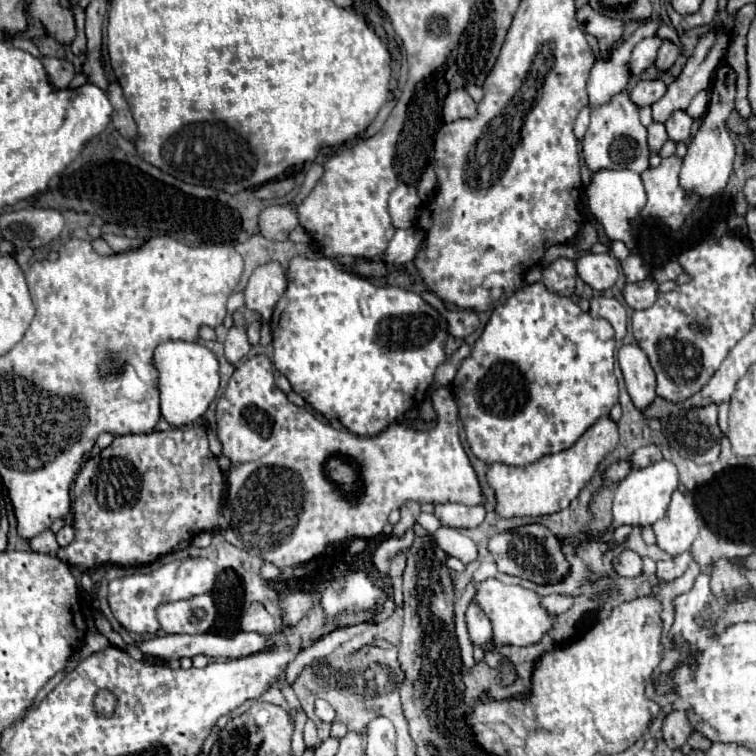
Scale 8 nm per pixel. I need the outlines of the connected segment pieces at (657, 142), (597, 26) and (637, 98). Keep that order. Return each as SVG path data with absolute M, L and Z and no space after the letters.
M651 123L651 125L649 125L649 139L647 139L649 151L651 151L651 153L659 151L659 149L663 147L665 141L667 141L665 125L663 125L663 123Z
M589 5L577 9L577 21L581 23L581 29L585 33L591 33L595 35L599 41L599 47L601 47L601 55L607 57L609 55L609 45L621 37L621 29L623 29L623 23L619 23L617 19L607 19L595 11L591 11Z
M645 79L645 81L639 81L631 89L631 101L637 103L639 107L653 105L655 101L659 101L665 95L665 89L667 89L667 85L661 79Z

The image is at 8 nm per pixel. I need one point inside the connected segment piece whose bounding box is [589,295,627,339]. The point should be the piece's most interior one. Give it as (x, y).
(609, 308)

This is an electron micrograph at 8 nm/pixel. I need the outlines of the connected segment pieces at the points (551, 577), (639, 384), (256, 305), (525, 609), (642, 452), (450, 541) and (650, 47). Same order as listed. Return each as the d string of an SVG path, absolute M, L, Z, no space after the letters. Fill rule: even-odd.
M523 525L513 531L499 533L489 539L489 551L495 557L499 571L529 579L537 585L555 585L569 573L569 563L561 551L559 539L543 525Z
M623 343L617 351L617 361L623 371L625 387L637 409L645 409L653 403L655 395L655 373L649 365L645 351L635 343Z
M267 263L253 271L249 283L243 291L245 307L259 313L265 321L271 319L273 307L287 287L287 279L283 267L279 263Z
M485 579L477 585L475 601L483 609L483 613L489 617L493 627L491 641L497 645L531 645L537 643L553 625L553 617L541 607L539 595L533 591L527 591L519 585L505 585L497 579Z
M645 445L645 447L639 447L631 457L629 457L629 463L633 469L643 469L643 467L649 467L651 463L659 461L661 459L661 451L657 445Z
M439 527L433 533L433 539L445 553L461 559L463 563L471 563L477 559L477 545L469 537L465 537L459 529Z
M649 37L649 39L643 39L639 41L635 47L633 47L633 53L631 53L631 59L627 61L627 71L629 75L641 75L649 65L655 63L657 59L657 51L661 47L661 39L659 37Z

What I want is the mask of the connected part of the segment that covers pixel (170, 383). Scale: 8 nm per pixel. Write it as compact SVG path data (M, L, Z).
M165 341L155 349L155 365L159 371L161 391L161 415L173 427L195 423L205 415L209 403L219 389L219 363L211 349L201 343L189 341Z

